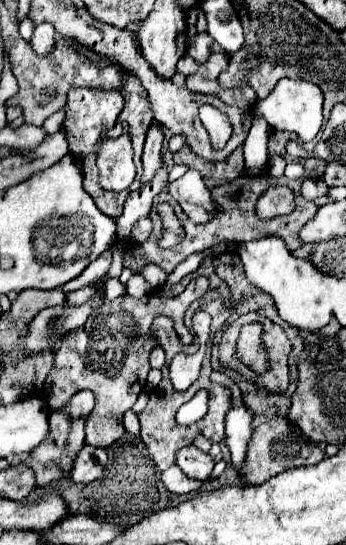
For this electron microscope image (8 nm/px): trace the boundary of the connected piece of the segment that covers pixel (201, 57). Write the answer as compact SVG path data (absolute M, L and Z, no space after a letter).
M200 33L200 35L192 37L192 39L188 39L188 51L186 51L186 53L188 53L198 65L202 65L202 63L206 63L208 57L210 57L212 43L214 43L214 41L210 39L208 33Z

